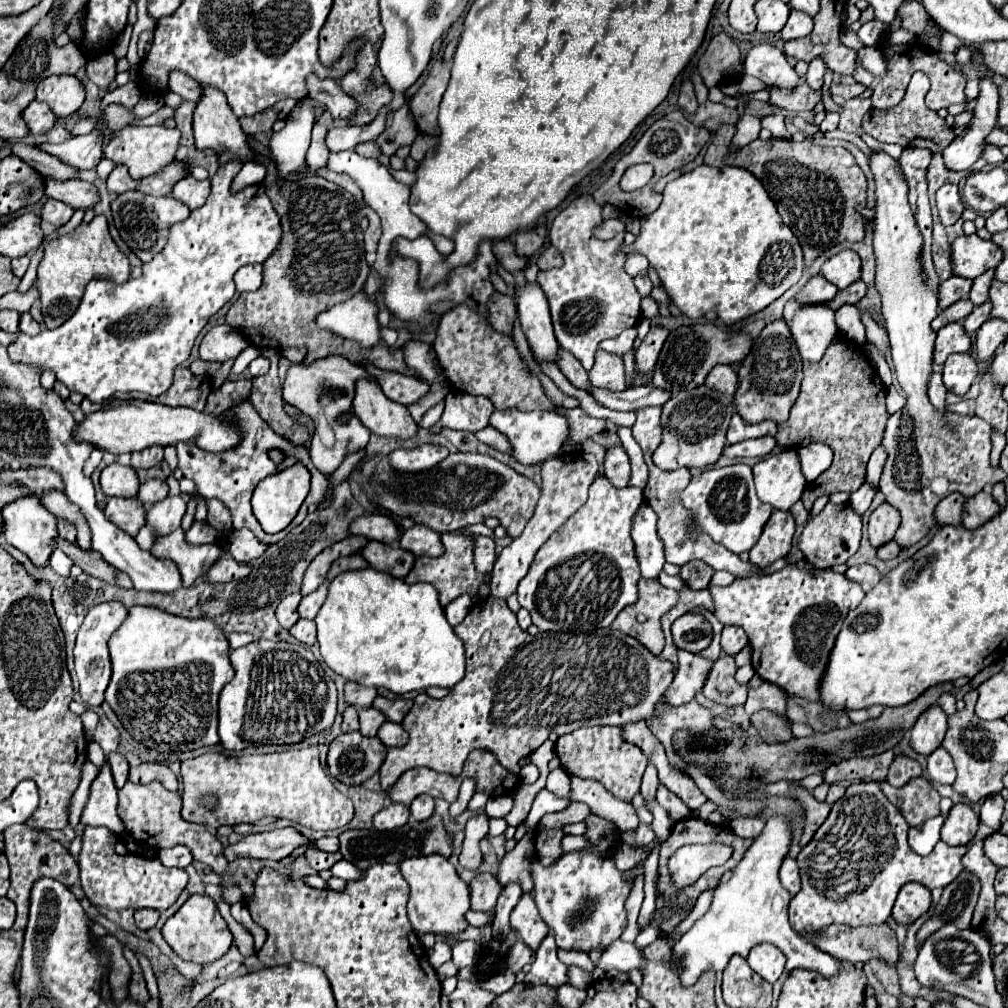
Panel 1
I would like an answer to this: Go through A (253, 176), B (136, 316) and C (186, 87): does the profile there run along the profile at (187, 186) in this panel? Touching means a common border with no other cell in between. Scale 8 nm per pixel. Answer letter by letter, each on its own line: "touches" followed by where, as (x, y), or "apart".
A: apart
B: touches (207, 197)
C: apart

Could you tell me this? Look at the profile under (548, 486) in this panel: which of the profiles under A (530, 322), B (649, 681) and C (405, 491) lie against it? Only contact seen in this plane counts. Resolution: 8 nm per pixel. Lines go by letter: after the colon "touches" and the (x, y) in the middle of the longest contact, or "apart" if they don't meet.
A: apart
B: touches (496, 599)
C: touches (532, 515)

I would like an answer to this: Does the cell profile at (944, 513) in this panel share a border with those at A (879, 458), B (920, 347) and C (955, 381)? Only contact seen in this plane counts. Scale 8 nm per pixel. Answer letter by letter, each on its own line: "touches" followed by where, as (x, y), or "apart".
A: apart
B: touches (934, 511)
C: apart

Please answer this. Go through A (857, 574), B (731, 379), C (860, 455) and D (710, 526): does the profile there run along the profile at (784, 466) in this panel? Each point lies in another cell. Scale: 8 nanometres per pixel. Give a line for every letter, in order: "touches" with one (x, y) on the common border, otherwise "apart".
A: apart
B: apart
C: touches (803, 491)
D: touches (757, 494)

